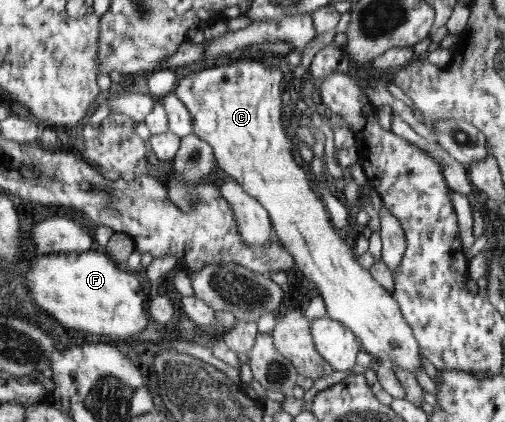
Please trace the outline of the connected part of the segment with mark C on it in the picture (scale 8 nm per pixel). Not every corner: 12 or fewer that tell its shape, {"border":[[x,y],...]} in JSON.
{"border":[[265,58],[173,93],[327,316],[415,376],[401,304],[331,226]]}

